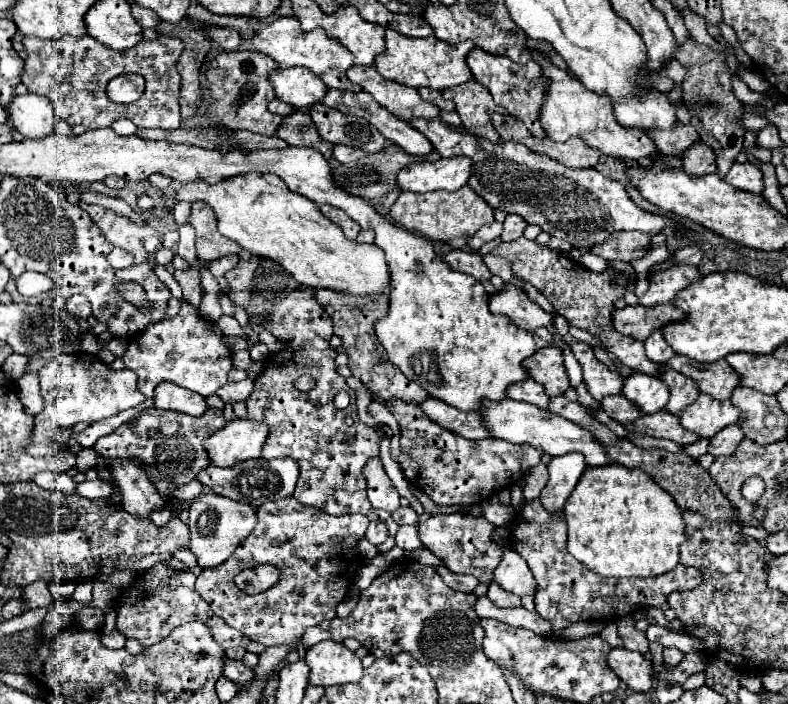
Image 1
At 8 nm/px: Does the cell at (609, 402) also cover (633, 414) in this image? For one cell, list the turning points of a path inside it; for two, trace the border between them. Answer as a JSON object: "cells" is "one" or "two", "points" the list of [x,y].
{"cells":"one","points":[[621,413]]}

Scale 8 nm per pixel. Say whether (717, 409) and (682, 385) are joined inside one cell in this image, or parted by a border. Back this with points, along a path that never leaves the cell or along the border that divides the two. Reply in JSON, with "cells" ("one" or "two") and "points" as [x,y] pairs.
{"cells":"two","points":[[679,417],[686,409],[686,406],[690,406],[701,393]]}

